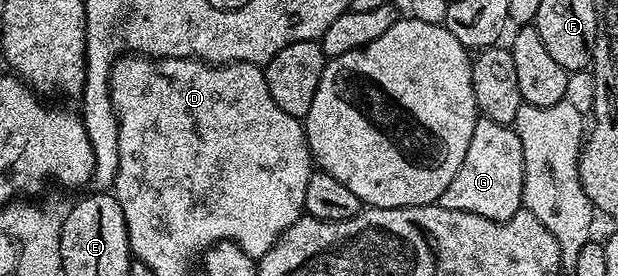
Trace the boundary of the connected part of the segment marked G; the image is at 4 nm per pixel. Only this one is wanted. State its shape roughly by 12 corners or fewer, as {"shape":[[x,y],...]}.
{"shape":[[480,118],[436,201],[507,220],[523,211],[524,150]]}

